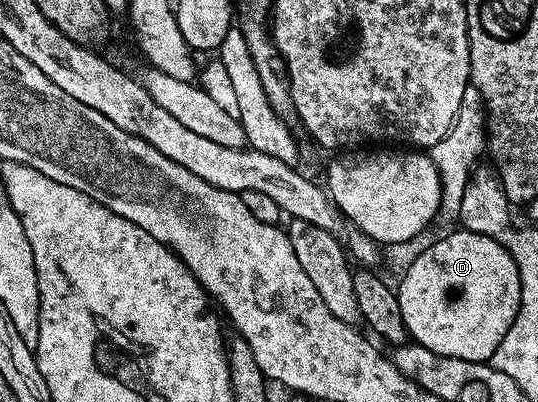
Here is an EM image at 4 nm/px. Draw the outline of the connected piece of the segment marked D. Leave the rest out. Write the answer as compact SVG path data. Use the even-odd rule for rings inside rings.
M457 228L457 233L440 237L428 245L408 265L404 278L398 284L396 298L402 307L402 319L408 336L415 344L437 352L440 356L457 359L491 362L498 343L506 339L506 331L514 323L520 310L520 276L518 267L505 245L499 245L493 237L483 237L468 229Z

